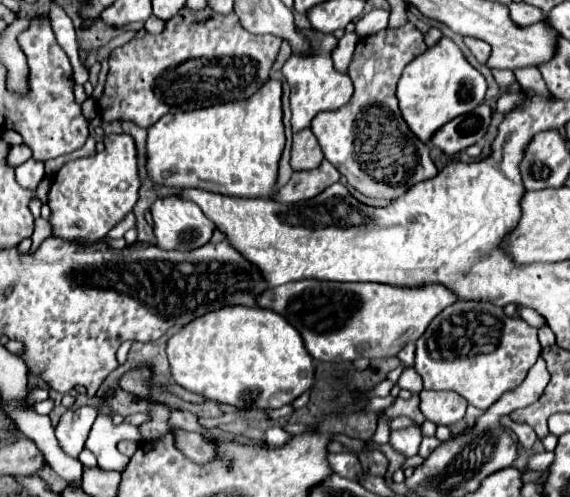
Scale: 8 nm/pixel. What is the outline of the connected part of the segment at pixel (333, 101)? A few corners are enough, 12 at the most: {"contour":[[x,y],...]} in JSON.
{"contour":[[301,31],[313,53],[283,67],[291,85],[293,133],[353,95],[335,71],[333,35]]}

